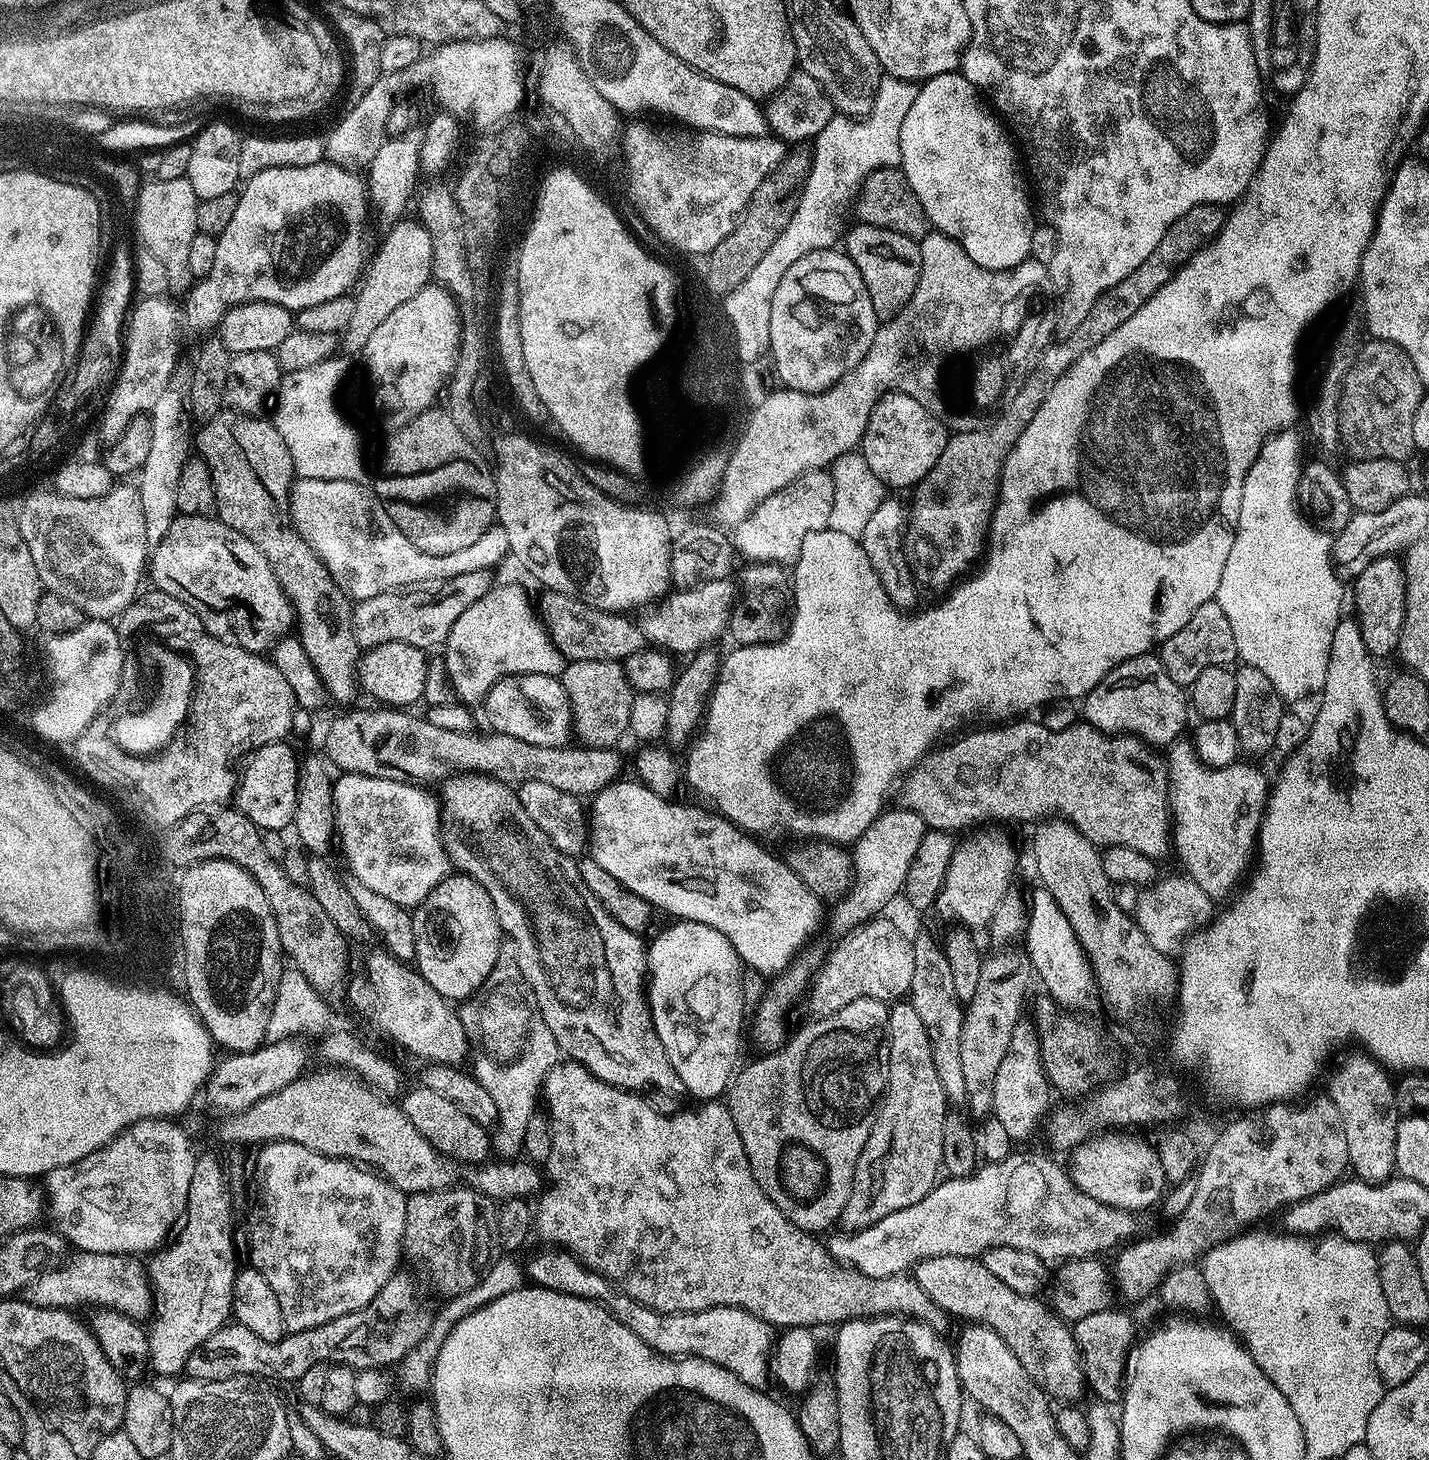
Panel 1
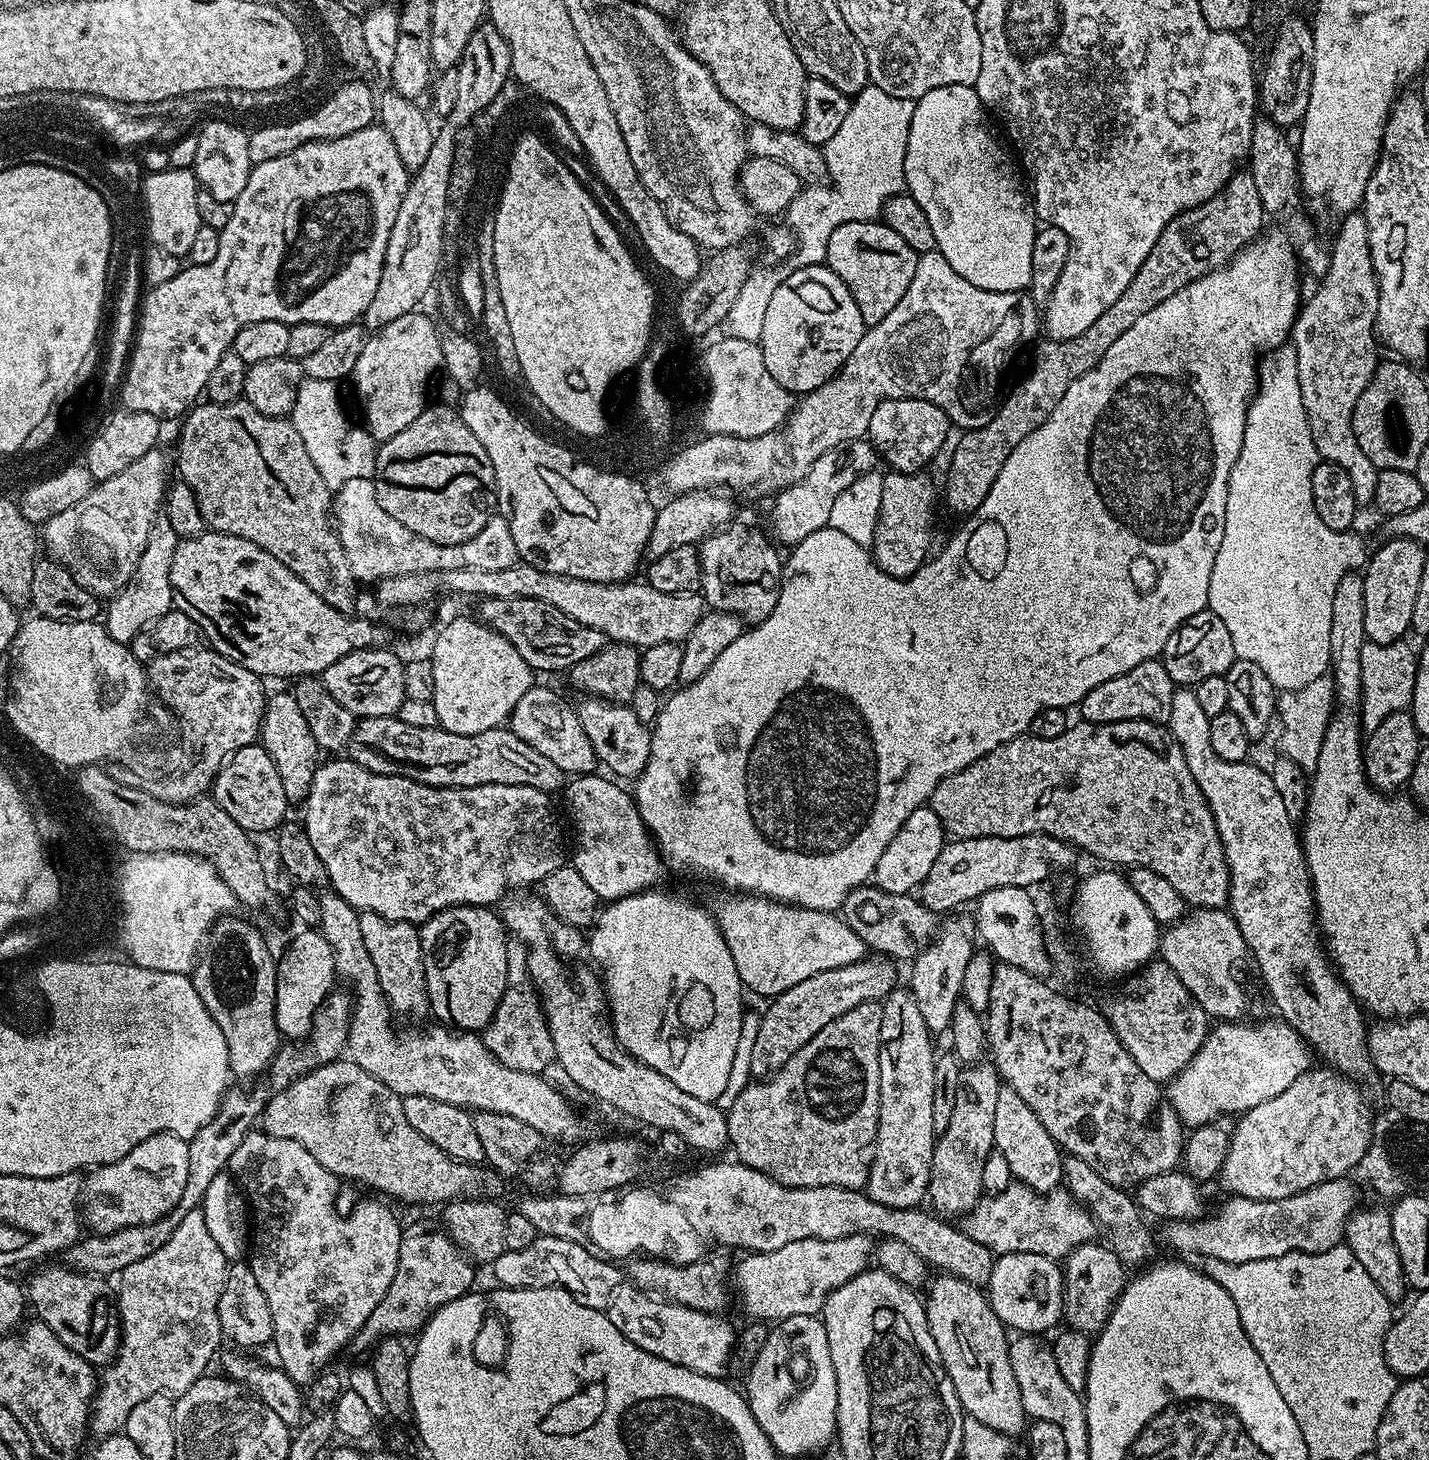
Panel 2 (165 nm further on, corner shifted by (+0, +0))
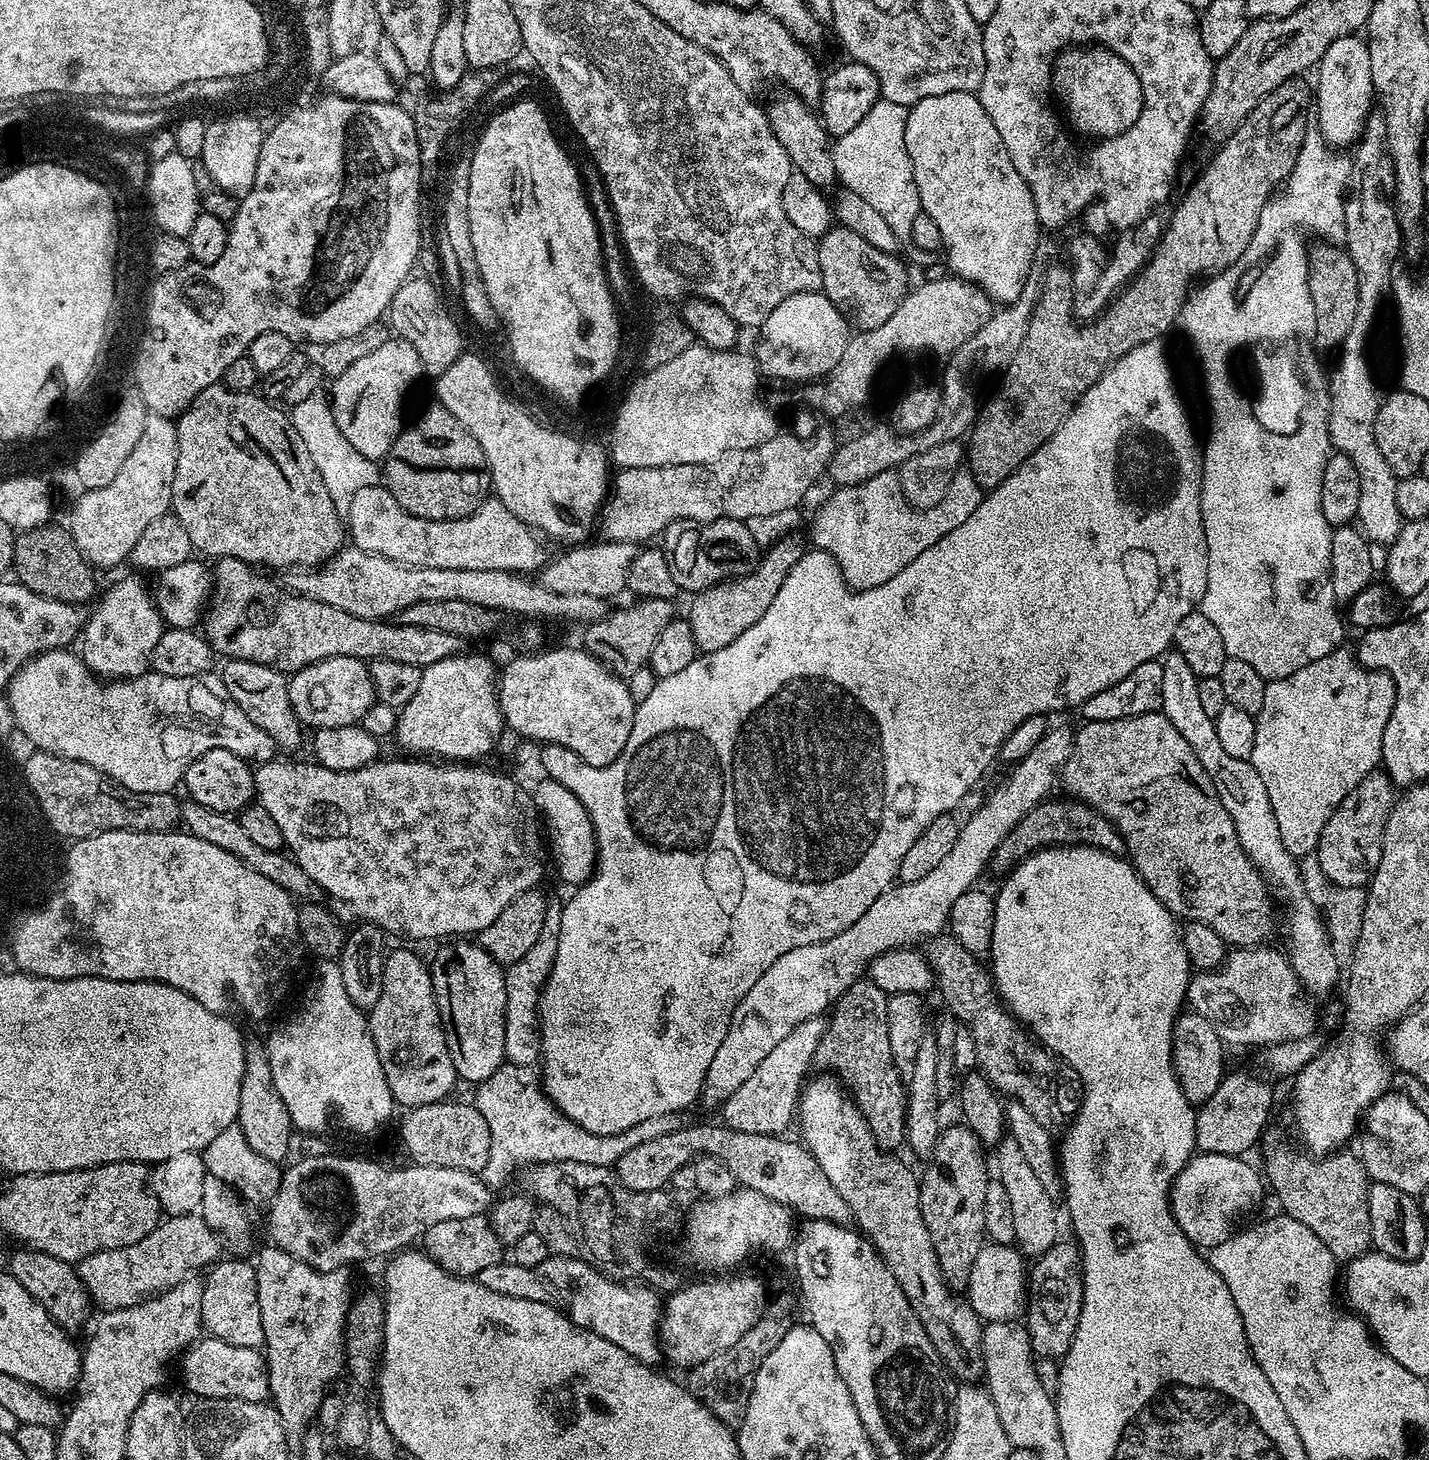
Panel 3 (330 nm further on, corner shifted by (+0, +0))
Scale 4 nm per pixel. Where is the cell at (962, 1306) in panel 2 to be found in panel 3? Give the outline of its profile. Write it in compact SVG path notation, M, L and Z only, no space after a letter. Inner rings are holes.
M831 1074L820 1075L824 1076L813 1075L800 1090L799 1139L812 1152L823 1173L830 1178L831 1185L850 1206L855 1227L871 1240L873 1248L894 1274L898 1286L902 1286L902 1294L906 1294L914 1314L918 1314L918 1322L922 1322L922 1330L926 1330L944 1367L957 1381L979 1381L984 1374L984 1324L980 1315L968 1305L967 1299L953 1292L942 1278L942 1270L934 1254L934 1242L930 1242L930 1230L926 1230L926 1222L922 1222L920 1181L917 1173L912 1173L896 1154L880 1147L849 1089Z

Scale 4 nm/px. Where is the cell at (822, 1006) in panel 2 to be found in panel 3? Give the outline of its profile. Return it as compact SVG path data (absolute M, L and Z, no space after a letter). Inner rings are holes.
M819 1017L794 1026L794 1030L790 1030L790 1034L786 1034L786 1038L782 1038L782 1042L778 1042L774 1050L762 1058L762 1062L758 1062L754 1074L750 1074L750 1078L746 1078L746 1082L742 1082L742 1086L738 1086L738 1090L722 1102L723 1123L734 1130L751 1134L779 1136L787 1133L791 1124L793 1127L800 1090L809 1075L808 1067L813 1067L825 1027L825 1021Z

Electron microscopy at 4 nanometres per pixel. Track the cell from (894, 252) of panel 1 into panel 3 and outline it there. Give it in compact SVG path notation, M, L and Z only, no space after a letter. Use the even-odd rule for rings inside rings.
M839 226L828 229L816 244L818 270L822 274L822 291L856 332L882 326L910 291L908 272L899 255L870 246L866 238Z

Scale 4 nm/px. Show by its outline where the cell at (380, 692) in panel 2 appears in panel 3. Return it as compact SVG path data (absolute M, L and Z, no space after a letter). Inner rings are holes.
M349 656L326 658L291 673L288 689L290 706L301 725L308 730L360 724L363 716L377 701L368 664Z

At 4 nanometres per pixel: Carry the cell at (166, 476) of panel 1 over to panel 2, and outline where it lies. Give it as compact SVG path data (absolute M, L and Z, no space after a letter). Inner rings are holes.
M163 514L157 515L146 538L146 550L142 550L142 558L138 558L138 566L130 582L111 597L103 609L102 623L110 638L114 638L120 644L131 645L133 638L140 631L153 624L159 616L166 614L173 607L174 593L170 582L170 562L174 558L177 543L177 534L170 526L168 517Z

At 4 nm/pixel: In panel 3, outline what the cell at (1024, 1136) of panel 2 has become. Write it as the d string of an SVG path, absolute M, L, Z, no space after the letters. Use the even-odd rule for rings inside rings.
M1005 1135L1000 1143L995 1145L996 1164L994 1160L995 1175L1006 1186L1006 1194L1010 1197L1010 1206L1014 1217L1014 1234L1016 1235L1014 1244L1019 1248L1025 1257L1035 1258L1046 1254L1050 1246L1054 1246L1061 1235L1060 1228L1056 1225L1056 1203L1057 1201L1043 1189L1041 1180L1034 1174L1032 1167L1026 1162L1025 1155L1022 1154L1021 1147L1011 1135Z

